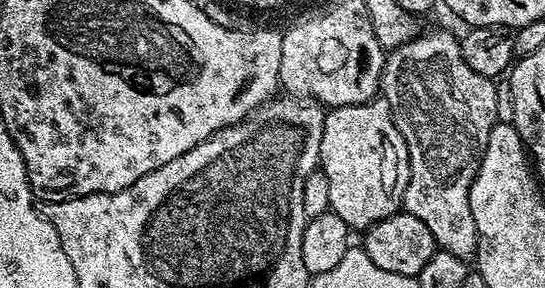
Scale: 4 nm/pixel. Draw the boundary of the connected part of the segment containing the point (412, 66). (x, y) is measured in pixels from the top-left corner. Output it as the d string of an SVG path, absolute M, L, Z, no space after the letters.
M424 30L415 39L390 48L386 52L379 90L389 105L391 120L407 142L411 176L409 185L405 185L402 210L417 217L417 221L425 221L425 229L433 233L436 248L470 260L478 252L479 234L473 221L473 209L469 209L469 189L477 177L485 145L489 145L489 133L500 122L501 115L496 80L475 73L465 63L459 45L460 40L447 31Z

